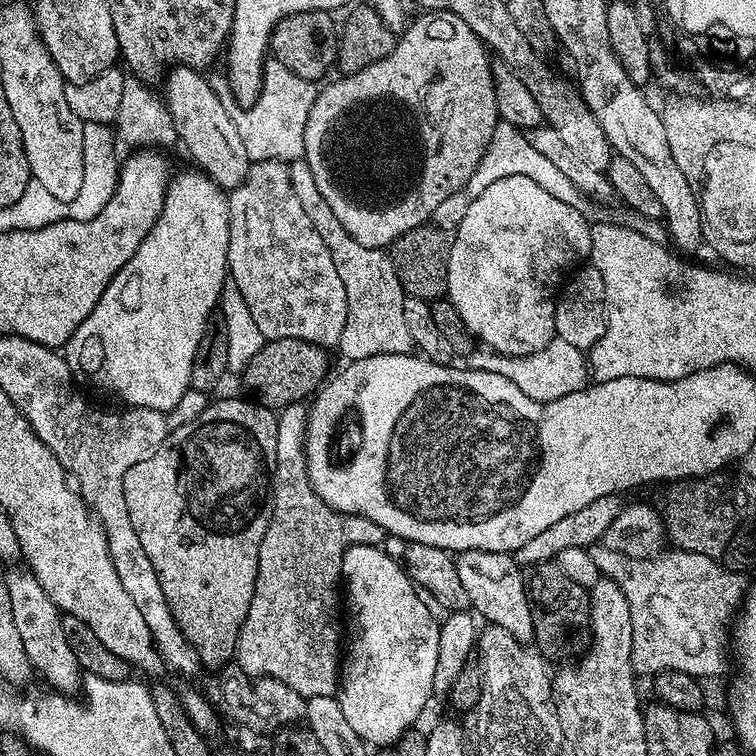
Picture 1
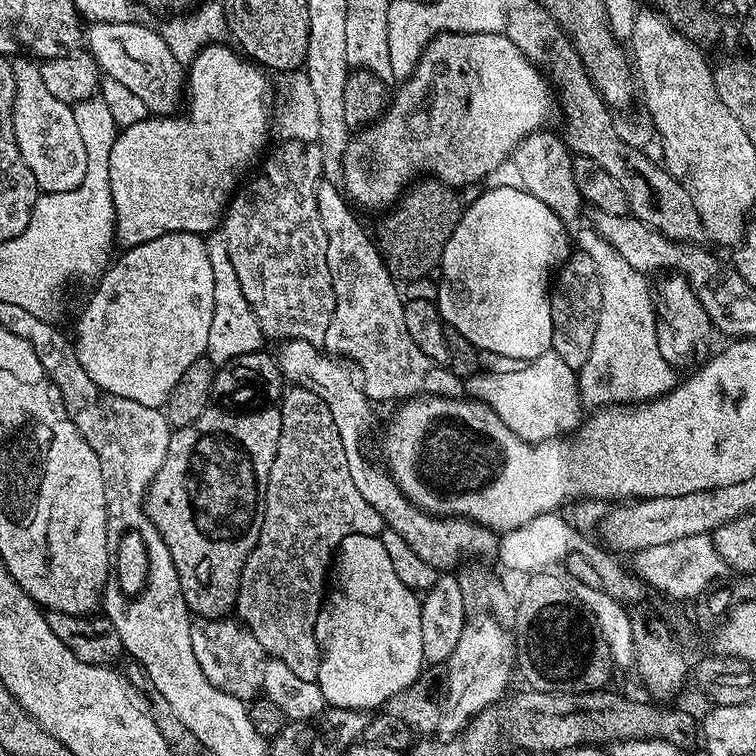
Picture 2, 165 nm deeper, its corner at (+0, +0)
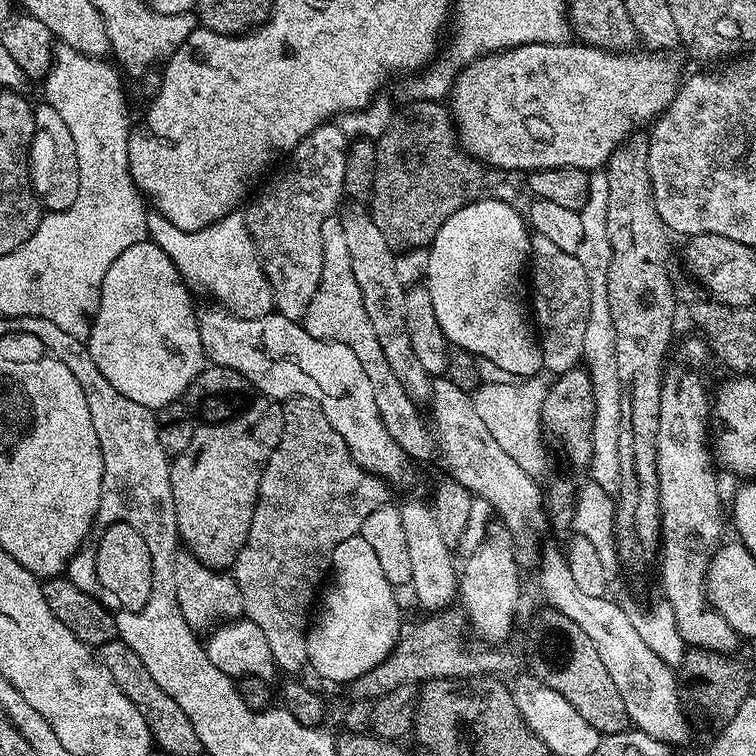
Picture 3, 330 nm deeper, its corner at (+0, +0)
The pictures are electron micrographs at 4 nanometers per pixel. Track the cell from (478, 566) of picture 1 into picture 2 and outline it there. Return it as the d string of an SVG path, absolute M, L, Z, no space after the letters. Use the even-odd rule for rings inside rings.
M285 340L279 348L278 363L283 379L289 385L318 394L318 398L322 398L322 402L330 406L330 414L334 414L334 426L338 426L338 434L346 450L350 478L354 478L354 486L358 486L362 498L366 498L366 502L370 502L370 506L374 506L374 510L382 514L387 531L402 534L402 538L406 538L406 546L410 546L410 550L414 550L414 554L418 554L422 562L437 570L455 569L463 556L492 558L497 555L498 536L492 529L475 524L473 520L464 520L461 516L437 516L425 512L404 497L394 478L383 467L371 468L368 465L368 460L364 457L364 439L372 432L374 404L358 383L351 363L305 340Z

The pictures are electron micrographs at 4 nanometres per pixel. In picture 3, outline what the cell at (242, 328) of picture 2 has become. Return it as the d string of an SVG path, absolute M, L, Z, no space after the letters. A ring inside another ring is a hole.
M149 211L146 218L148 227L148 239L158 245L166 255L172 259L174 266L179 270L181 276L189 285L201 288L204 292L209 292L213 296L215 303L224 308L227 312L237 318L250 318L257 320L263 316L273 315L274 305L272 303L272 287L264 273L264 267L260 265L260 253L256 250L256 244L252 241L252 235L248 229L247 222L239 211L223 216L221 220L215 220L210 226L202 230L187 232L178 230L174 222L167 220L161 212Z

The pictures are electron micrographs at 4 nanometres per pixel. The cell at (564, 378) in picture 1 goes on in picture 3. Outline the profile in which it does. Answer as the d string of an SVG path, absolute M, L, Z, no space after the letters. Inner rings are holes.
M500 378L497 384L481 383L475 392L471 393L474 402L474 410L482 422L494 434L494 442L526 470L526 474L533 478L540 478L540 475L548 468L548 452L544 449L546 432L542 427L542 408L546 402L548 384L540 378L520 378L515 382Z

